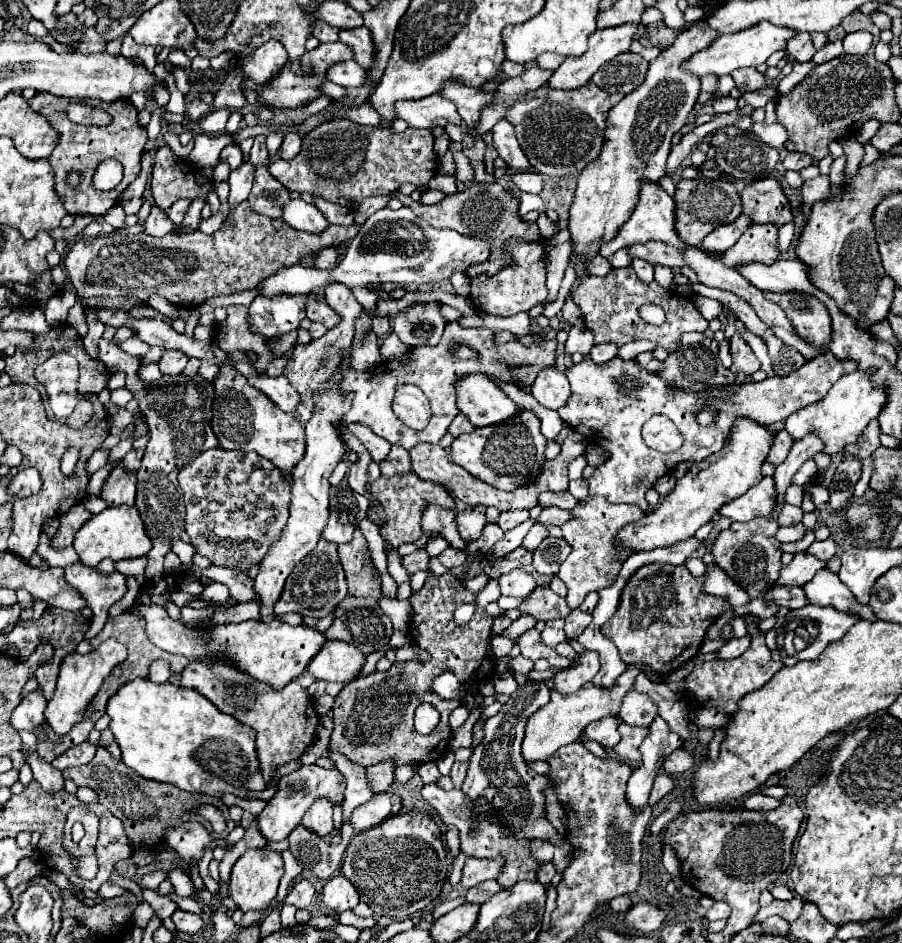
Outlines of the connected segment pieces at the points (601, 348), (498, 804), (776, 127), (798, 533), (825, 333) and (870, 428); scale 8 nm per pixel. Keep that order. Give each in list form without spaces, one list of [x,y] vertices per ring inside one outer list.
[[[601,343],[601,345],[593,345],[591,353],[589,353],[589,359],[593,363],[607,363],[609,359],[613,359],[617,353],[617,347],[615,345],[609,345],[609,343]]]
[[[527,679],[509,695],[509,701],[501,707],[501,711],[495,717],[489,717],[483,721],[483,741],[473,747],[473,753],[469,757],[469,769],[467,779],[461,787],[461,791],[475,799],[485,797],[493,803],[497,809],[499,819],[513,831],[515,837],[527,837],[527,839],[543,839],[555,845],[555,871],[561,873],[571,857],[573,849],[565,837],[559,837],[559,833],[553,829],[553,825],[545,819],[545,789],[539,789],[539,785],[555,785],[549,775],[537,775],[521,757],[521,741],[523,741],[523,729],[531,713],[535,713],[539,707],[549,703],[549,689],[545,681],[531,681]]]
[[[755,123],[753,131],[761,137],[763,143],[767,143],[769,147],[775,149],[785,149],[787,145],[787,131],[783,125],[773,123],[773,125],[765,125],[765,123]]]
[[[793,523],[793,525],[785,525],[785,527],[779,527],[777,531],[777,541],[779,543],[791,543],[791,541],[799,541],[805,533],[805,525],[803,523]]]
[[[765,293],[777,303],[793,323],[795,333],[815,349],[827,351],[831,345],[831,317],[825,305],[809,293]]]
[[[873,419],[873,421],[865,427],[865,431],[859,435],[857,443],[847,445],[845,451],[847,451],[849,455],[855,455],[857,459],[865,459],[865,457],[869,457],[869,455],[879,447],[879,435],[881,435],[879,423]]]

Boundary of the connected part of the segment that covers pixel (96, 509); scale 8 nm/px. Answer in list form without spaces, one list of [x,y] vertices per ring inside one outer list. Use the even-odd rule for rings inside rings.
[[[89,495],[89,497],[85,497],[85,501],[81,501],[81,505],[87,509],[87,511],[91,511],[91,513],[101,513],[107,505],[105,505],[105,501],[101,501],[99,497],[93,497],[93,495]]]

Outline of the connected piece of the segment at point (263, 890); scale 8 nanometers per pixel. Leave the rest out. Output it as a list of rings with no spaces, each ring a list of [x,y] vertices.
[[[263,847],[263,849],[247,849],[237,859],[237,863],[233,865],[231,881],[229,881],[231,883],[229,885],[231,887],[229,897],[235,901],[235,905],[241,911],[249,911],[249,909],[265,911],[275,899],[281,877],[283,877],[283,857],[281,857],[281,853],[275,853],[275,851],[267,849],[267,847]]]

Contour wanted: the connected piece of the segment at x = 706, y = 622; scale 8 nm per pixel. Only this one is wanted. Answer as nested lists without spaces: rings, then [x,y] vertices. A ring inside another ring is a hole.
[[[661,563],[645,565],[625,585],[621,603],[615,615],[601,627],[601,633],[615,643],[615,647],[621,653],[621,659],[627,665],[645,665],[651,671],[665,677],[699,653],[709,625],[715,623],[715,619],[731,607],[725,599],[705,593],[703,583],[705,583],[705,575],[693,577],[685,565],[677,565],[677,567],[661,565]]]

